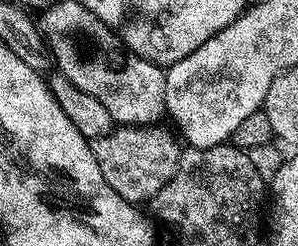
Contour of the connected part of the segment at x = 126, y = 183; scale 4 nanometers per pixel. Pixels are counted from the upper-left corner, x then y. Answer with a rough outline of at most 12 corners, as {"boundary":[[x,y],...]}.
{"boundary":[[158,124],[93,139],[101,174],[143,204],[177,173],[179,139]]}

